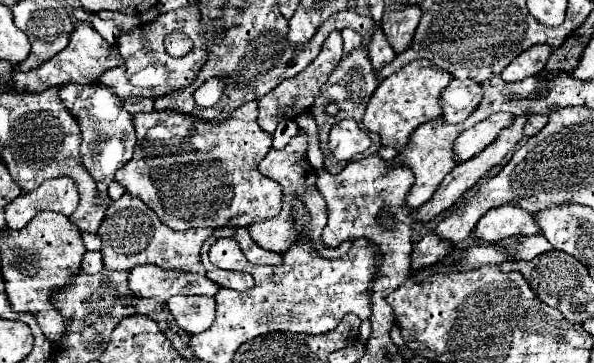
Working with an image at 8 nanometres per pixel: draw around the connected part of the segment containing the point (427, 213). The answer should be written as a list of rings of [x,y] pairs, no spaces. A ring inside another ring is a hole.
[[[527,115],[517,117],[517,119],[513,121],[513,125],[509,125],[505,131],[501,131],[501,135],[499,135],[489,147],[485,147],[485,149],[483,149],[481,153],[477,153],[473,159],[467,159],[467,161],[463,161],[463,163],[457,163],[457,167],[441,181],[441,185],[439,185],[439,189],[435,191],[433,199],[429,199],[429,203],[425,203],[421,209],[415,209],[415,211],[413,211],[413,215],[417,215],[417,221],[429,221],[429,219],[437,217],[441,211],[449,209],[449,207],[451,207],[467,189],[471,189],[491,167],[495,167],[497,163],[501,163],[501,159],[503,159],[511,149],[515,149],[515,145],[521,141],[525,119],[527,119]]]

